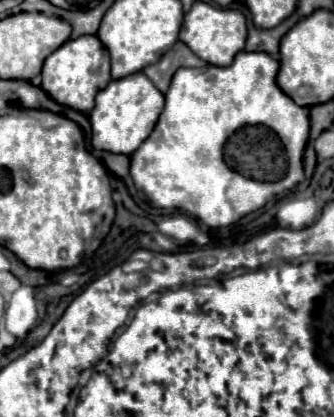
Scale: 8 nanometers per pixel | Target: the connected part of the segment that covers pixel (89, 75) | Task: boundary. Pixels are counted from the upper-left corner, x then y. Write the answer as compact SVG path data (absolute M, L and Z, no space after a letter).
M81 36L75 40L67 40L61 48L57 48L43 64L43 82L41 88L59 104L69 106L79 112L91 112L95 96L99 90L103 90L109 80L109 54L103 48L101 40L97 36Z

